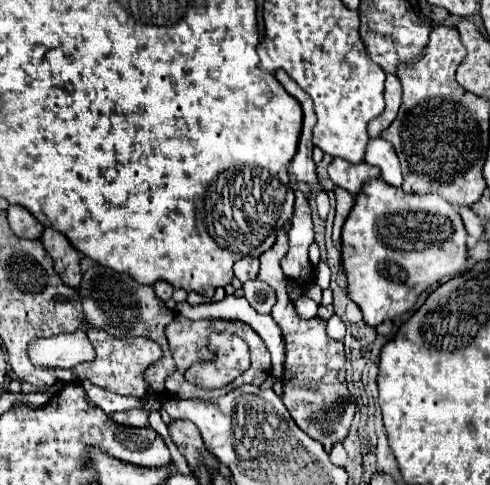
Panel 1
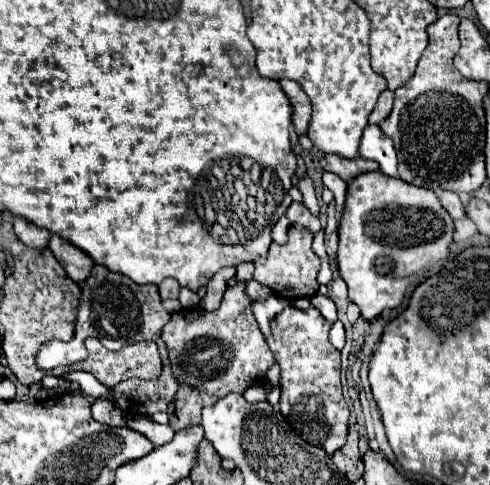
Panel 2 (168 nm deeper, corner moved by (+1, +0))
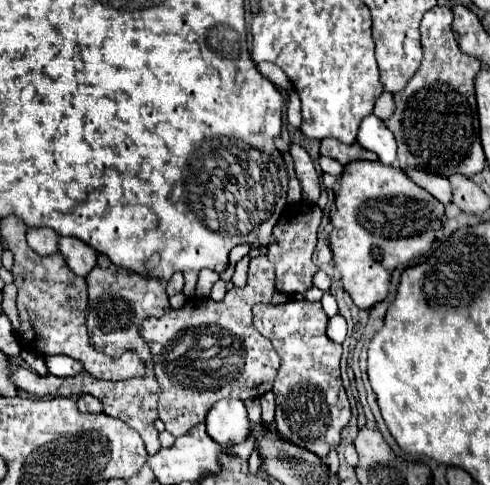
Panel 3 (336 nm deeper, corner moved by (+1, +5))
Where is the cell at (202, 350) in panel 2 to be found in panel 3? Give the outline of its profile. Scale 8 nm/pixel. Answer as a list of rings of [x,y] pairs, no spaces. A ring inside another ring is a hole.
[[[257,255],[251,259],[251,265],[249,265],[247,287],[229,289],[223,301],[191,299],[181,309],[171,309],[159,319],[147,317],[143,321],[139,333],[151,349],[155,377],[161,387],[157,411],[159,411],[159,419],[165,423],[165,429],[171,435],[181,437],[197,423],[203,423],[205,415],[219,399],[227,399],[227,397],[241,399],[241,401],[259,399],[261,395],[271,391],[275,375],[279,371],[279,355],[273,349],[271,341],[253,327],[251,307],[259,301],[271,301],[273,293],[275,293],[275,267],[267,259],[267,255]],[[225,367],[227,367],[227,375],[219,375],[219,371],[223,371]]]

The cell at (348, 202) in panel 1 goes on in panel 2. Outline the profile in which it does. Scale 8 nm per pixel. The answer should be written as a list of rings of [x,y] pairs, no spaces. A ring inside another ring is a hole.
[[[325,172],[325,174],[323,174],[323,184],[325,184],[325,188],[329,188],[329,190],[333,192],[333,196],[335,196],[335,204],[337,204],[337,218],[339,218],[341,212],[343,212],[343,206],[345,206],[347,184],[345,184],[339,176],[335,176],[335,174],[331,174],[331,172]]]

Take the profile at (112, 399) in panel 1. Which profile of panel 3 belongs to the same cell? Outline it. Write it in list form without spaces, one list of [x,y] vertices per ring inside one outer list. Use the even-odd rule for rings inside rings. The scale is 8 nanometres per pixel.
[[[53,355],[53,357],[45,357],[45,365],[49,369],[49,373],[53,375],[75,375],[79,371],[83,371],[81,363],[71,359],[71,357],[65,357],[65,355]]]

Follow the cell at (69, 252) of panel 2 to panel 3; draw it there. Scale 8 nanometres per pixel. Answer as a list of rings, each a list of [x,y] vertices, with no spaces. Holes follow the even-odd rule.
[[[61,237],[59,239],[59,253],[67,261],[69,269],[75,275],[79,275],[79,277],[87,277],[89,275],[89,271],[97,263],[97,255],[99,255],[87,243],[83,243],[79,239],[73,239],[73,237]]]

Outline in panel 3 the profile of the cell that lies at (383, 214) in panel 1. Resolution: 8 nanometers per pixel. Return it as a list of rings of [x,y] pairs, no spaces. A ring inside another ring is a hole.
[[[351,161],[345,165],[341,173],[341,187],[335,195],[335,211],[331,215],[333,231],[329,235],[329,247],[333,251],[333,263],[335,267],[339,265],[343,275],[343,289],[351,295],[359,309],[371,309],[375,303],[387,297],[389,279],[397,265],[411,263],[429,253],[435,241],[435,229],[441,229],[443,217],[443,203],[415,185],[401,169],[387,167],[379,161]]]

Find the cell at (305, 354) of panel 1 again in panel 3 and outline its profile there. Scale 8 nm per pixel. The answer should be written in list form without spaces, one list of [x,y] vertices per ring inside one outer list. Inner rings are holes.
[[[287,301],[281,305],[263,305],[257,303],[253,307],[253,323],[259,329],[261,335],[265,335],[275,351],[281,357],[281,369],[279,375],[273,383],[273,393],[275,393],[275,427],[281,439],[295,443],[307,451],[313,451],[319,457],[327,457],[331,449],[335,449],[341,441],[341,429],[349,423],[351,419],[351,409],[349,409],[349,399],[345,395],[345,387],[339,375],[339,359],[341,359],[341,345],[333,343],[325,335],[329,317],[323,313],[321,303],[311,303],[311,301]]]

